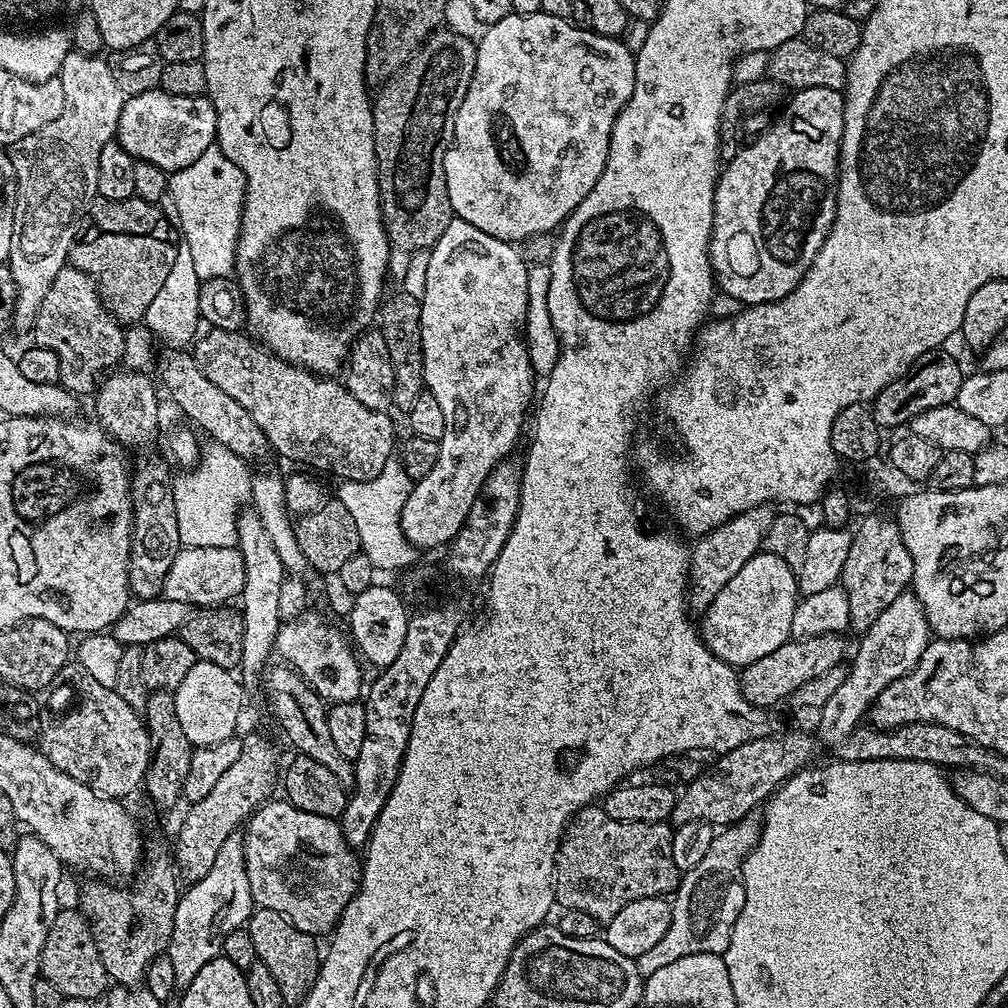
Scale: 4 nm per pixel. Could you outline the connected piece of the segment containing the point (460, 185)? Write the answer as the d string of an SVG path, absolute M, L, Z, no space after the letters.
M511 11L506 18L487 25L483 29L484 37L476 44L476 65L470 86L466 90L466 98L456 111L454 134L444 155L444 173L446 174L446 190L450 194L450 206L455 219L465 220L485 234L494 238L511 242L528 240L531 236L540 236L543 232L559 229L568 215L594 190L594 182L602 174L608 161L610 150L610 134L618 114L630 102L634 94L634 78L636 77L636 57L633 49L627 48L623 39L614 36L600 36L591 27L562 22L562 18L554 18L545 12L522 14Z

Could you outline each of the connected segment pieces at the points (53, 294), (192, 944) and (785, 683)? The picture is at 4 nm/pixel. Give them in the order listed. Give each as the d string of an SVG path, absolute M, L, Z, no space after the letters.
M71 266L58 270L58 278L50 282L50 290L46 290L42 306L38 306L35 332L35 343L58 356L61 364L59 383L73 394L95 393L105 373L115 369L124 359L125 329L104 307L97 281Z
M234 834L222 842L214 866L202 879L183 889L178 906L174 910L174 934L170 934L167 957L174 966L174 982L183 990L194 982L198 970L224 951L226 934L245 927L254 911L250 894L250 878L246 878L243 835Z
M831 632L825 636L810 636L807 638L791 638L778 649L771 651L770 654L763 655L756 662L750 663L742 668L739 673L740 678L740 695L746 698L746 702L753 709L768 710L771 704L787 701L788 697L794 694L794 690L798 690L798 686L806 686L806 682L810 682L810 678L818 678L822 674L826 674L826 670L832 670L834 666L844 664L844 639L843 635Z

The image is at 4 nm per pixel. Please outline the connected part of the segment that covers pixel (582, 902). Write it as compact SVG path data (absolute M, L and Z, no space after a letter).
M589 806L576 813L568 825L560 849L556 851L556 904L565 909L582 911L597 922L607 922L630 902L638 898L655 896L671 897L680 885L682 873L674 864L671 850L671 823L651 824L650 822L618 822L604 815L603 807Z

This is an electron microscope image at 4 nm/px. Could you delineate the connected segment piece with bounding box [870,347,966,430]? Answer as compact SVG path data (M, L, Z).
M938 347L932 352L923 352L917 360L912 363L890 386L886 386L878 393L875 400L871 401L870 407L877 424L881 429L900 428L911 425L912 419L919 412L930 410L934 406L946 406L955 404L956 395L962 386L966 372L960 369L960 364L951 356L944 352L943 347Z

